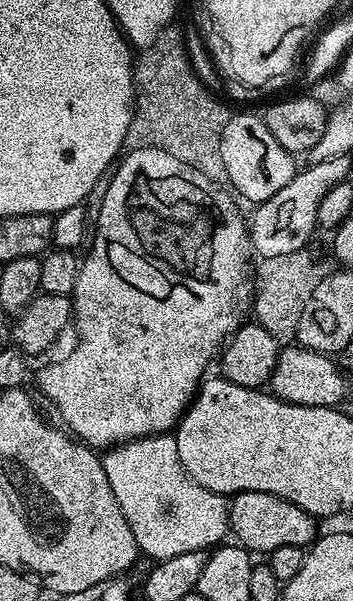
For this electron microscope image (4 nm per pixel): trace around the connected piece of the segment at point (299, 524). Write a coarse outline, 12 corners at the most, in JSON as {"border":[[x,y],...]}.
{"border":[[269,492],[228,505],[235,543],[252,554],[304,548],[317,517]]}

